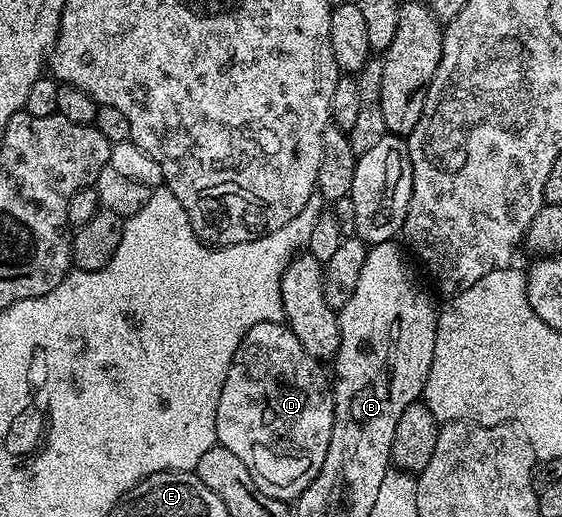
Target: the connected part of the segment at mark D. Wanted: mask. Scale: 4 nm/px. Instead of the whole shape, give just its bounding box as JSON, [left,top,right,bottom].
[216,322,334,500]

